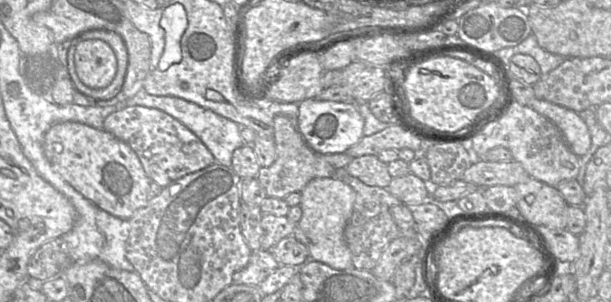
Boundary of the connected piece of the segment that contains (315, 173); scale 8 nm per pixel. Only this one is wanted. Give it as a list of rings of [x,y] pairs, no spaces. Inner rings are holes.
[[[274,116],[273,128],[277,158],[270,167],[260,168],[257,175],[268,197],[284,199],[291,193],[301,192],[315,178],[335,178],[336,169],[323,159],[323,154],[309,147],[288,117]]]

